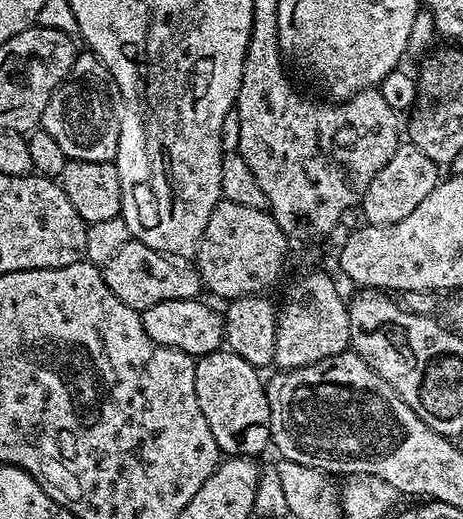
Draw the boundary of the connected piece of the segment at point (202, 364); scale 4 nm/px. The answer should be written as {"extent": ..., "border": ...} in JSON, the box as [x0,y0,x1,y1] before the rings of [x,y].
{"extent":[195,347,271,458],"border":[[[225,347],[214,353],[208,353],[195,361],[195,399],[199,399],[199,411],[203,411],[203,419],[207,419],[207,427],[211,427],[211,435],[215,435],[215,443],[222,454],[229,457],[256,458],[271,445],[271,411],[266,382],[261,382],[259,369],[241,359],[239,355],[229,352]]]}

